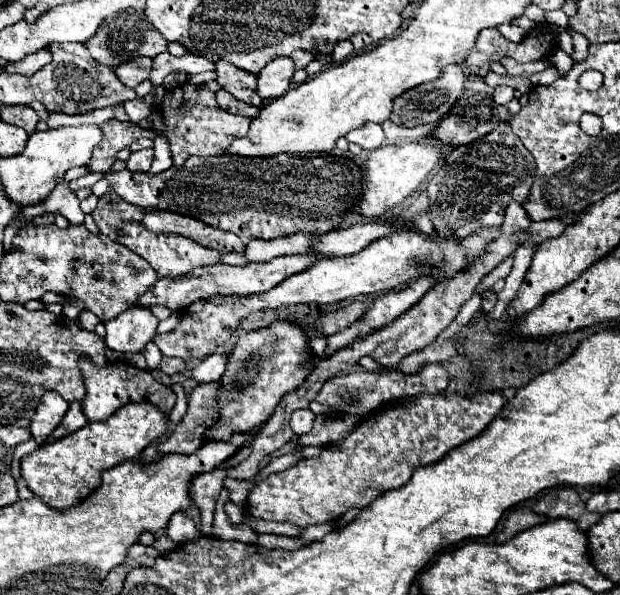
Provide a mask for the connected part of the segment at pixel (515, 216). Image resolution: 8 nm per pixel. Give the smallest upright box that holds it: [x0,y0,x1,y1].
[501,201,531,235]

